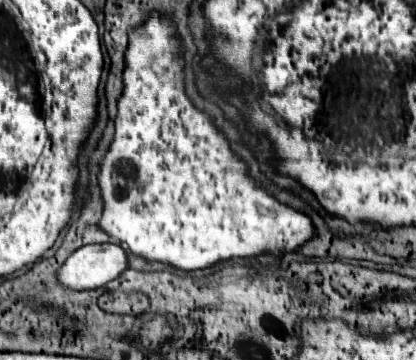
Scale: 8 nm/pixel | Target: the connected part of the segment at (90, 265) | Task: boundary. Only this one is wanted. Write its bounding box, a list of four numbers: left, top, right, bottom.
[58,244,128,290]

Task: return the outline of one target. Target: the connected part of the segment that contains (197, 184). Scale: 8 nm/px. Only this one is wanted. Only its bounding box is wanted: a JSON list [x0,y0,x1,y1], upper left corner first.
[98,12,316,270]

